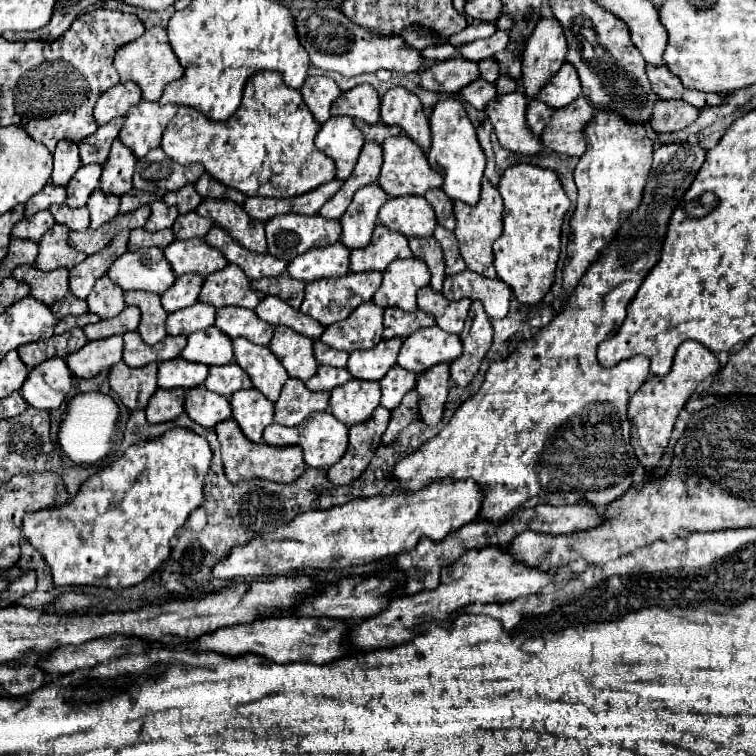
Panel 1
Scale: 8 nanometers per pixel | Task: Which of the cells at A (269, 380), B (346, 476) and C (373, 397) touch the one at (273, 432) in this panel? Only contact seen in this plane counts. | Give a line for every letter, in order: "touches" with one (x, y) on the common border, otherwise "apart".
A: apart
B: touches (344, 452)
C: touches (337, 419)

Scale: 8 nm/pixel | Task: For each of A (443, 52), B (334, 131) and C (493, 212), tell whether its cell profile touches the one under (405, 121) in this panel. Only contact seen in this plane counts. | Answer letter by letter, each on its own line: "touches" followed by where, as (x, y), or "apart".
A: apart
B: apart
C: apart

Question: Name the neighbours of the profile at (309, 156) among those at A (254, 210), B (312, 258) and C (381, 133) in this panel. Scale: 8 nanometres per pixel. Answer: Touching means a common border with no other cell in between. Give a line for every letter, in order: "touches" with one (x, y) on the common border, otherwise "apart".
A: touches (269, 197)
B: apart
C: apart

